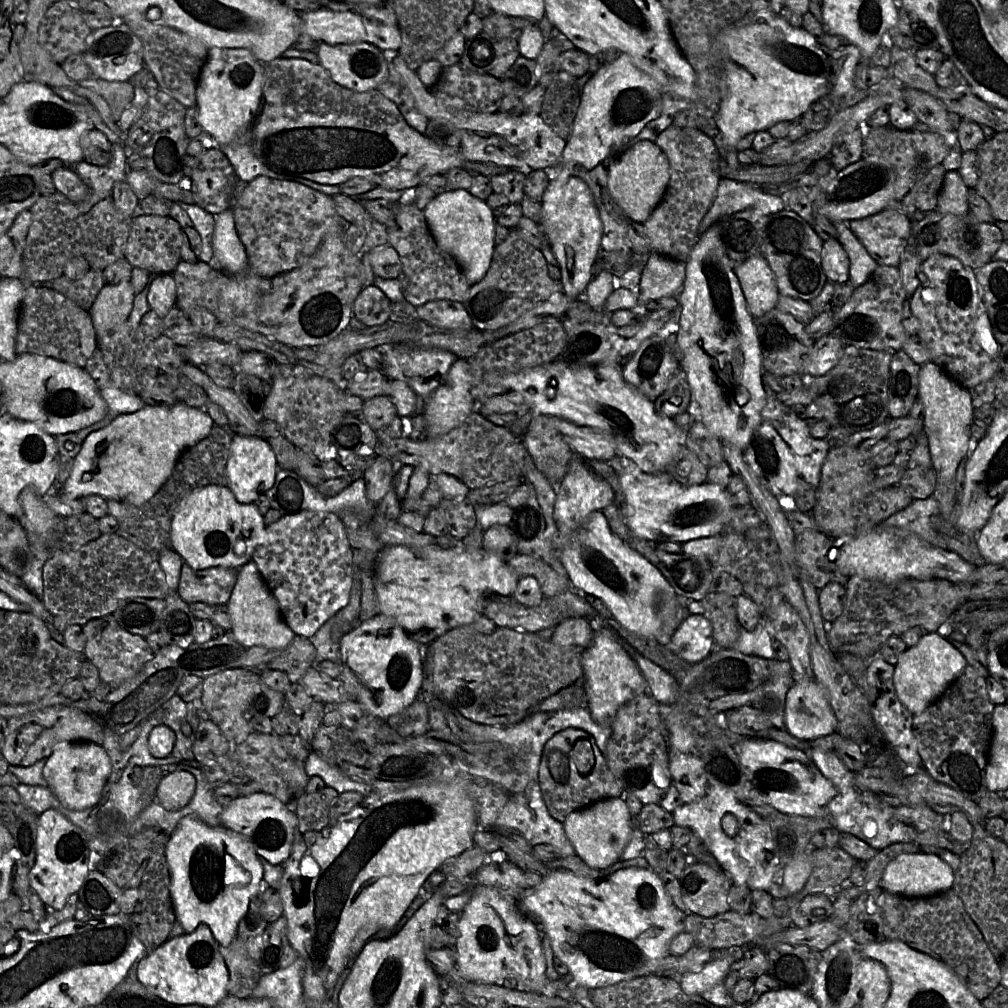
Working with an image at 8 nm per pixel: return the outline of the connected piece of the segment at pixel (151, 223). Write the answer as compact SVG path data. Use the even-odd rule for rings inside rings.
M141 214L135 216L125 249L125 258L133 268L142 268L151 274L172 274L182 261L182 227L170 216Z

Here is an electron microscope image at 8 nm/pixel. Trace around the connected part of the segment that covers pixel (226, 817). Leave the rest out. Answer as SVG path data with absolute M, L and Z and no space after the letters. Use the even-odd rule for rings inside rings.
M263 791L239 796L223 806L221 825L242 834L252 843L256 854L273 865L283 865L289 857L293 836L298 824L295 811L271 794Z

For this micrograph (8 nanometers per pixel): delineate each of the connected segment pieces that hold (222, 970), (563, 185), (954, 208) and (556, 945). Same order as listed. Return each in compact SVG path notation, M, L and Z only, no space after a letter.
M200 924L191 933L168 939L137 962L136 978L151 993L174 1004L217 1005L227 995L229 971L210 928Z
M560 170L557 176L550 180L544 192L541 205L542 221L539 225L561 269L563 292L573 300L583 299L583 294L592 280L592 266L598 251L601 249L601 238L603 234L603 224L595 205L593 194L582 179L572 175L568 171Z
M957 170L947 171L938 196L936 210L941 213L957 216L968 215L968 190L969 188L965 185Z
M639 867L619 869L604 878L555 871L544 876L537 886L526 890L520 896L518 905L521 912L542 924L554 955L567 965L571 980L589 991L654 973L655 964L669 955L673 937L683 932L686 915L672 903L659 875Z

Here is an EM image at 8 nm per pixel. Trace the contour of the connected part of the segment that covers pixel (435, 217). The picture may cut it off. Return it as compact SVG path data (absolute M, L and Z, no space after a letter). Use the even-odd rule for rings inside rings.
M468 190L445 191L424 209L427 225L437 245L451 255L472 286L486 275L495 249L495 218L486 202Z

